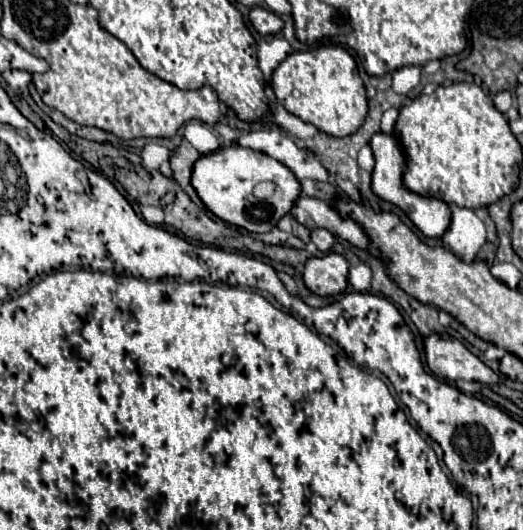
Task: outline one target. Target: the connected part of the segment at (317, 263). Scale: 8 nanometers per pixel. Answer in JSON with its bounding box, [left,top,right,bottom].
[304,253,348,295]

